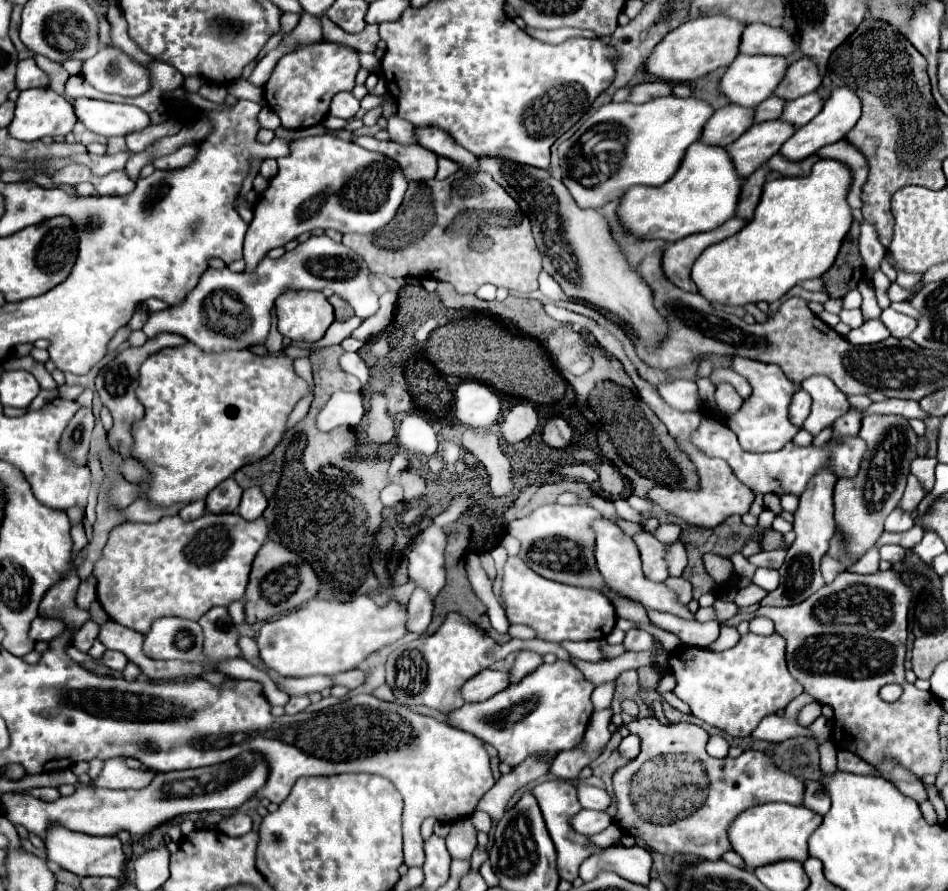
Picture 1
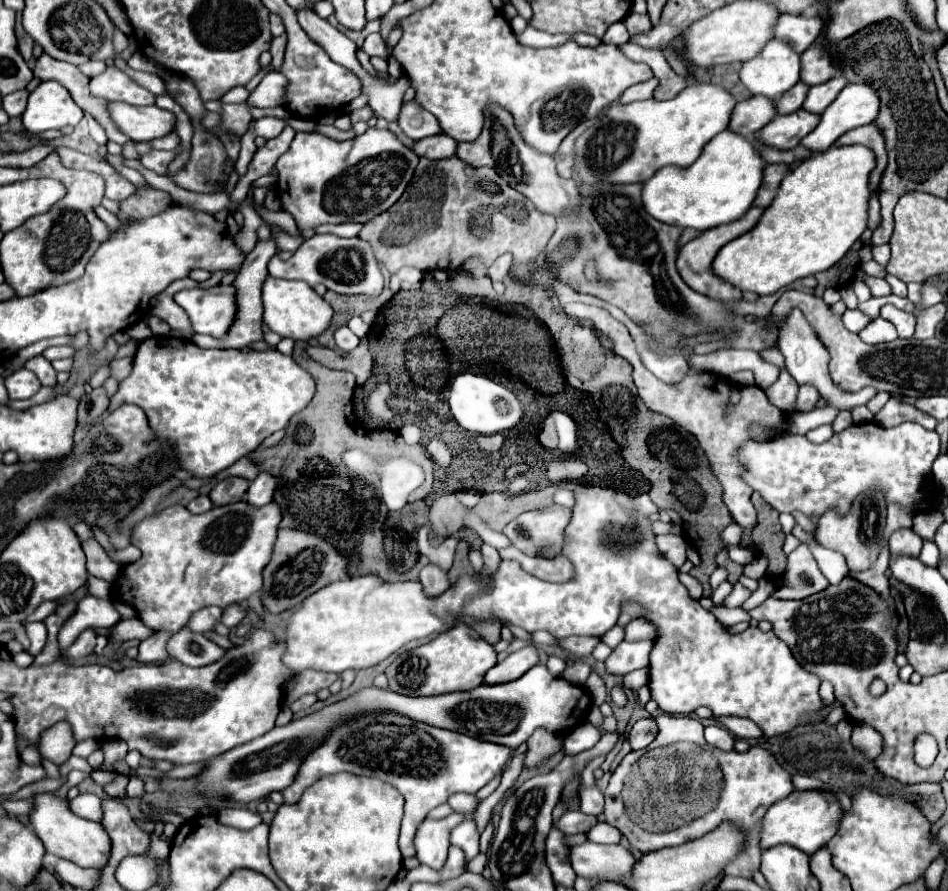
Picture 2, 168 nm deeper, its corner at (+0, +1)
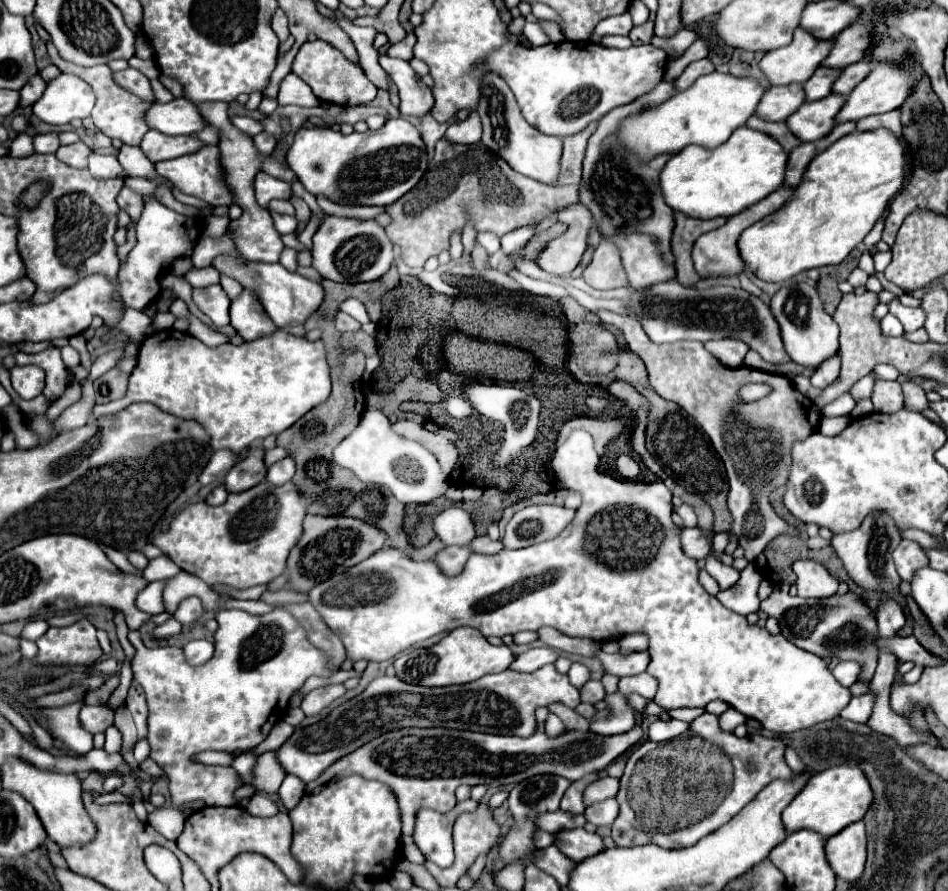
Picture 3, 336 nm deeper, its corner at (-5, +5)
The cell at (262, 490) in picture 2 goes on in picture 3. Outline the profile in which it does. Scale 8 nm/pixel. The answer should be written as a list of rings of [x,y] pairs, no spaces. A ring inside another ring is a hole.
[[[285,457],[269,467],[267,481],[271,481],[273,485],[283,485],[283,483],[291,481],[293,475],[295,475],[295,461],[291,457]]]

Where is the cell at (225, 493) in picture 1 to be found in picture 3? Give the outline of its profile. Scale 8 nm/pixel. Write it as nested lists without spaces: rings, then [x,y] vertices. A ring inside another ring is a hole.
[[[251,447],[247,457],[239,461],[225,477],[225,487],[229,493],[239,493],[245,489],[255,487],[261,483],[267,475],[267,465],[265,465],[265,451],[263,447]]]

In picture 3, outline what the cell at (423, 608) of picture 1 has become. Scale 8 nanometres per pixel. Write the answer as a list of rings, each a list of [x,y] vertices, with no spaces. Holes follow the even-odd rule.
[[[459,545],[445,547],[441,553],[437,553],[433,557],[433,561],[441,567],[441,571],[445,575],[459,575],[463,571],[463,567],[465,567],[465,563],[467,563],[467,559],[469,559],[471,553],[473,551],[467,545],[465,547],[459,547]]]

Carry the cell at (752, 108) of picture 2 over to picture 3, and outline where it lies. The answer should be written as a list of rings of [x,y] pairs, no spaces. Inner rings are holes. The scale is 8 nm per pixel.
[[[803,85],[769,87],[757,107],[757,115],[767,121],[785,121],[805,103]]]

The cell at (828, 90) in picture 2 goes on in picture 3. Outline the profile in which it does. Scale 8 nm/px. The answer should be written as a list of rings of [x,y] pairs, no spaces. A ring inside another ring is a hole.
[[[859,61],[849,65],[847,69],[843,69],[841,77],[835,81],[833,85],[833,93],[841,93],[841,95],[849,95],[871,71],[871,63],[869,61]]]

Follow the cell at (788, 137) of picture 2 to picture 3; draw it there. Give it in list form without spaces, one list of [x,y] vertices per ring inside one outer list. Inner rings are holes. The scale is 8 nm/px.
[[[831,93],[819,101],[805,101],[789,119],[789,129],[801,139],[801,141],[817,141],[831,133],[831,129],[837,125],[835,117],[841,111],[845,103],[845,97],[839,97],[839,93]]]

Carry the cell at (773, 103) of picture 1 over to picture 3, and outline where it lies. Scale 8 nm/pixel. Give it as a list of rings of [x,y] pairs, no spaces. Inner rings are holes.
[[[819,67],[813,77],[803,85],[805,93],[807,93],[807,101],[817,101],[823,99],[825,95],[831,93],[833,81],[837,81],[837,77],[841,75],[841,69],[829,69],[829,67]]]

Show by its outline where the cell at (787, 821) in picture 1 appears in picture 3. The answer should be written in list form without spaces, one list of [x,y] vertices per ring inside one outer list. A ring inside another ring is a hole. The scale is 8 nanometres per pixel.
[[[837,765],[821,773],[815,773],[809,779],[805,789],[783,811],[783,823],[787,833],[799,831],[799,829],[811,829],[821,833],[827,839],[839,833],[841,829],[845,829],[847,825],[861,821],[869,811],[871,803],[873,803],[873,791],[865,773],[861,773],[861,769],[851,765]]]

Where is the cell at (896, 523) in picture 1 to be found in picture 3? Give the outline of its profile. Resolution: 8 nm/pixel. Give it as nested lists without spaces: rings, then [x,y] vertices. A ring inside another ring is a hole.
[[[901,541],[899,547],[893,553],[893,561],[897,567],[897,573],[901,575],[903,581],[911,581],[913,573],[917,573],[917,569],[927,565],[927,557],[923,553],[923,549],[913,543],[913,541]]]

